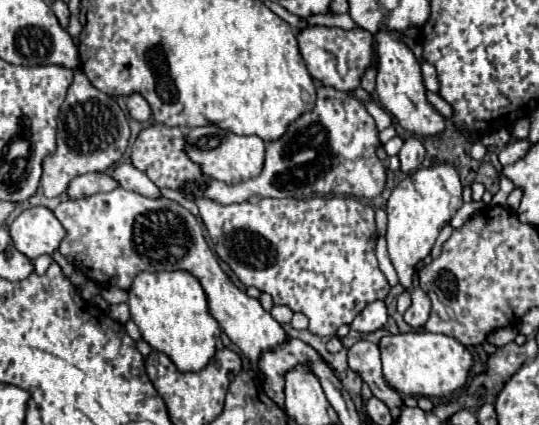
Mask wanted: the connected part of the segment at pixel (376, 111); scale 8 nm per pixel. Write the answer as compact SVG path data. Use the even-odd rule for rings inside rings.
M374 101L367 102L366 109L373 116L378 129L385 129L392 125L391 116Z

